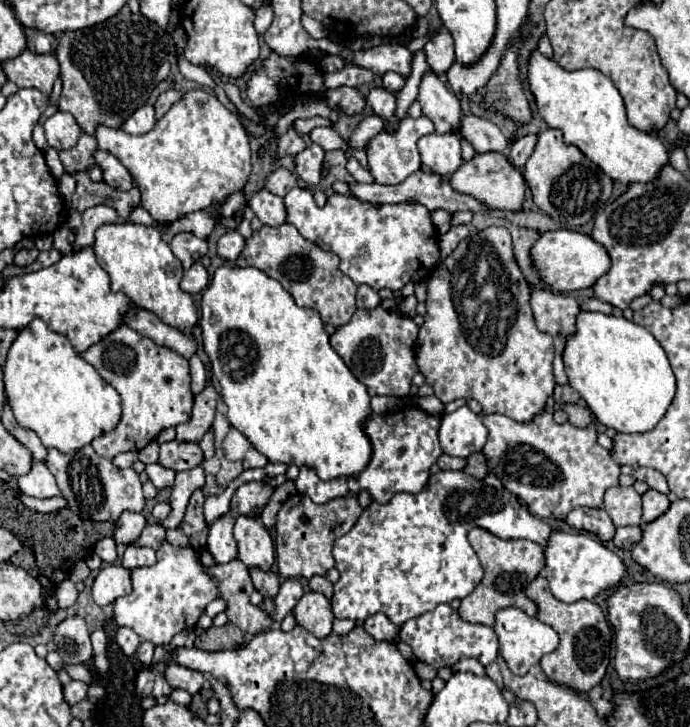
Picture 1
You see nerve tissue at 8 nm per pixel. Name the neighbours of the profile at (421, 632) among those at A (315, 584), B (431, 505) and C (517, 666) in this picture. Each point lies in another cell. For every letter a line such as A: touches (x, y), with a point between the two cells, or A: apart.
A: apart
B: touches (426, 612)
C: touches (497, 639)

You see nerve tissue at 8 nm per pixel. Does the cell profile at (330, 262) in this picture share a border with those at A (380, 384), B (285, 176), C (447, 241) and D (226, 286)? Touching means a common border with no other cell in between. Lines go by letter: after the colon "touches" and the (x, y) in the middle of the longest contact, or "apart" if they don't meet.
A: touches (348, 320)
B: apart
C: apart
D: touches (287, 291)

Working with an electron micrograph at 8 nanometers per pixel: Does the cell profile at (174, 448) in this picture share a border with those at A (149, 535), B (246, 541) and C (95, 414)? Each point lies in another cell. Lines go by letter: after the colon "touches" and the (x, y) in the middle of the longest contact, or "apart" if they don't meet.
A: apart
B: apart
C: apart

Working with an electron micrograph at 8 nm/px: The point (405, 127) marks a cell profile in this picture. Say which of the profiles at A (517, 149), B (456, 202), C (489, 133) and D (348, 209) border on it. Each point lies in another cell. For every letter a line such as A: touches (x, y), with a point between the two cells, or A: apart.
A: apart
B: touches (397, 183)
C: apart
D: apart

